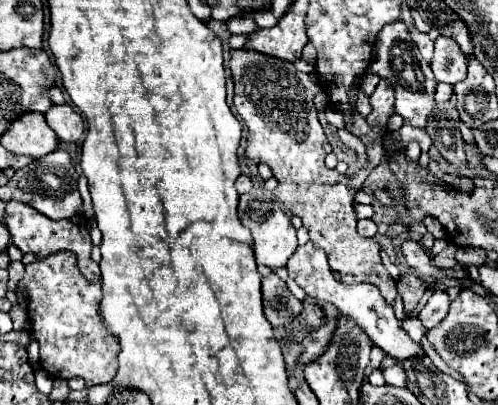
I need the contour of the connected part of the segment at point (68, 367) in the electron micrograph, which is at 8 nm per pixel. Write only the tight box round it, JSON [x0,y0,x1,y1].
[19,252,119,388]

